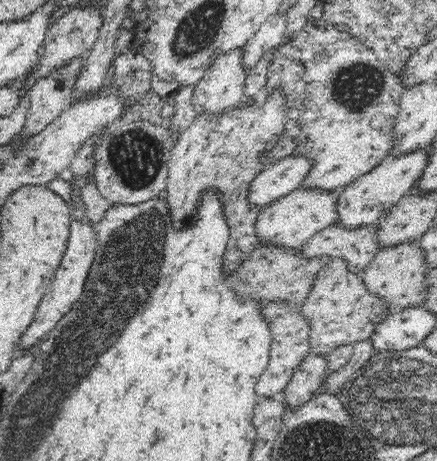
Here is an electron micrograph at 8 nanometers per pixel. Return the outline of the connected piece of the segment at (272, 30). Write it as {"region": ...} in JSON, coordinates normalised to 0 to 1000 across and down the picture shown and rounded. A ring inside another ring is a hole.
{"region":[[[634,24],[597,52],[590,69],[558,102],[558,111],[563,111],[563,117],[558,117],[558,145],[563,145],[563,154],[565,148],[581,143],[600,126],[600,117],[609,108],[618,108],[622,100],[641,95],[641,87],[650,82],[650,69],[654,69],[654,52],[659,52],[654,24]]]}

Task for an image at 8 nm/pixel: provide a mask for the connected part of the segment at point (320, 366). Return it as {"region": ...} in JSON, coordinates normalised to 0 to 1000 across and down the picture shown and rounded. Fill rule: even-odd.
{"region":[[[719,764],[707,768],[691,792],[677,798],[673,816],[664,820],[643,857],[659,874],[661,889],[675,889],[716,866],[751,809],[748,772]]]}

